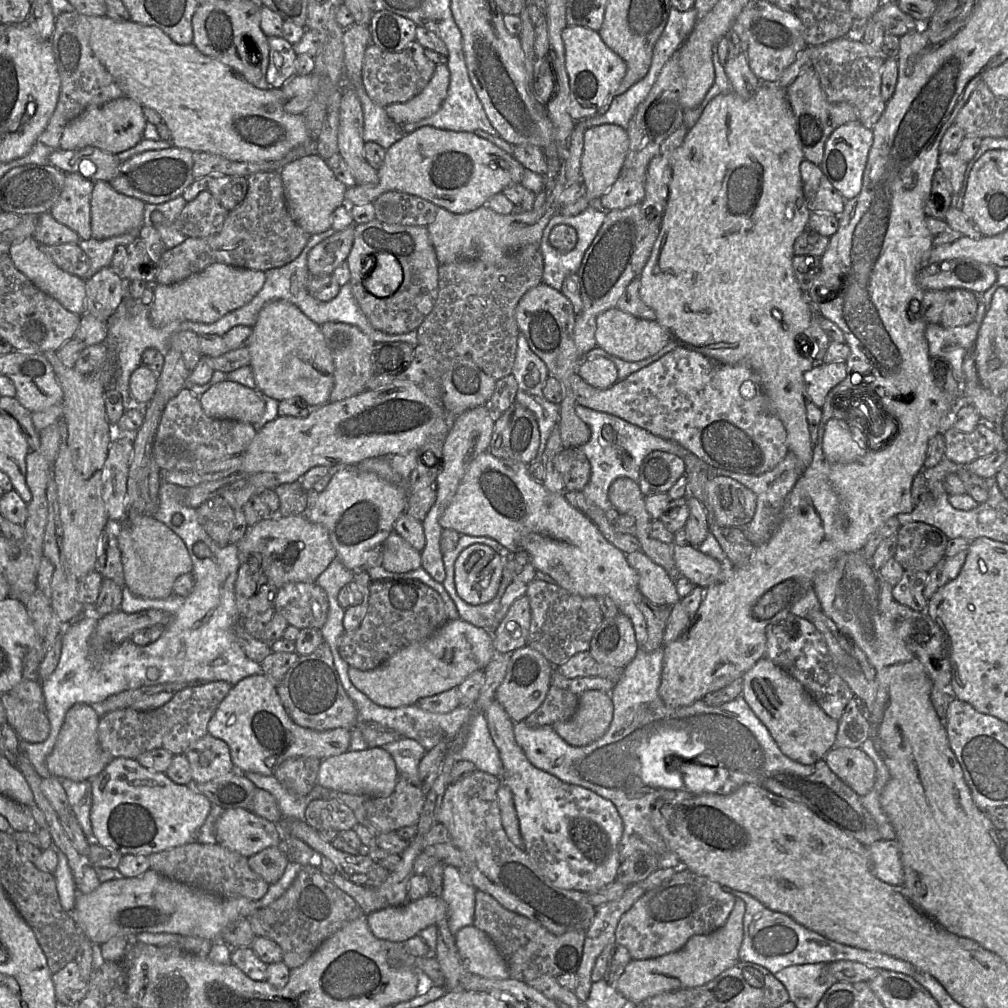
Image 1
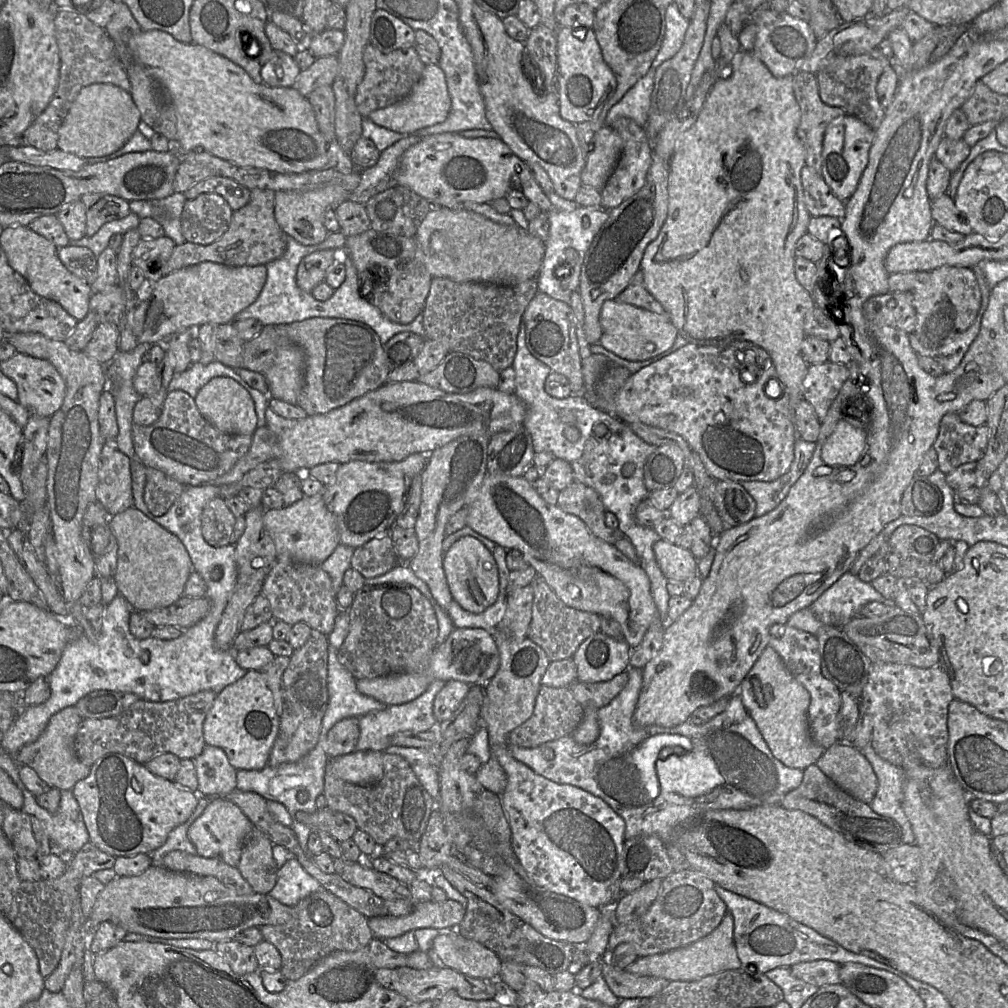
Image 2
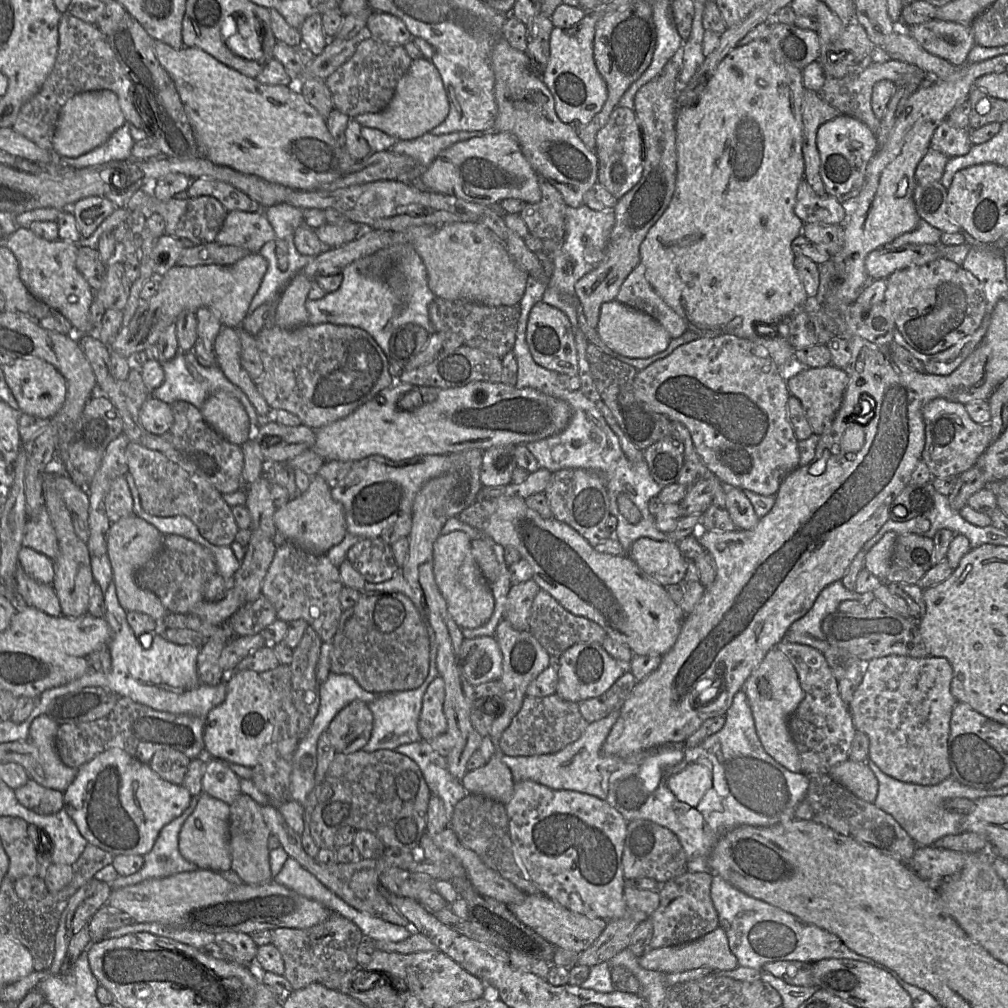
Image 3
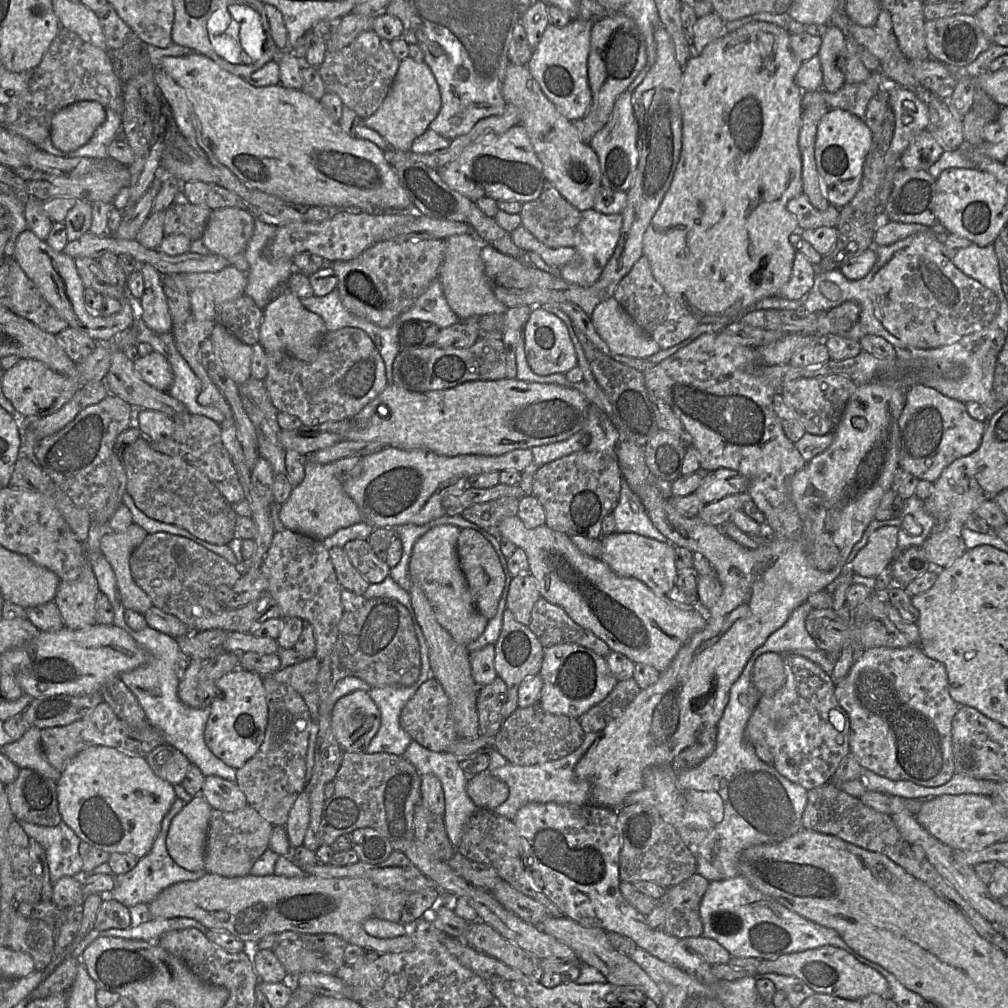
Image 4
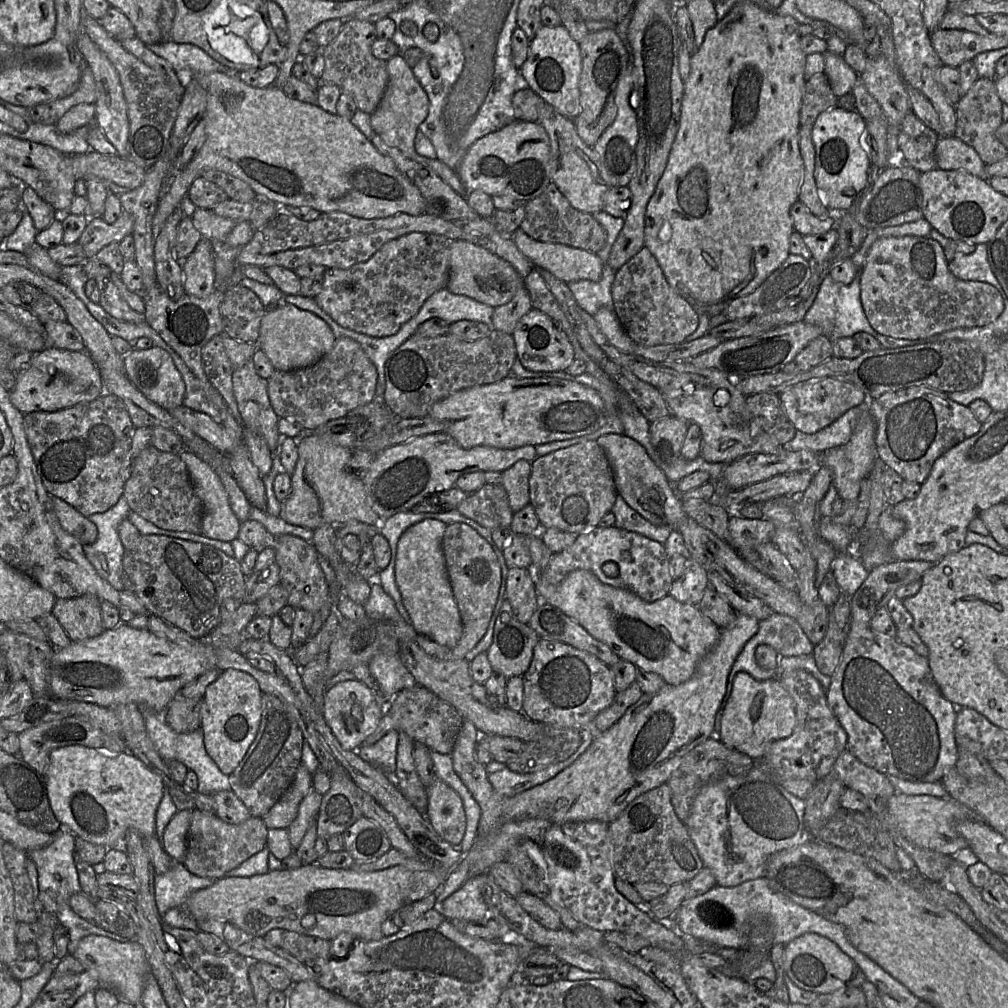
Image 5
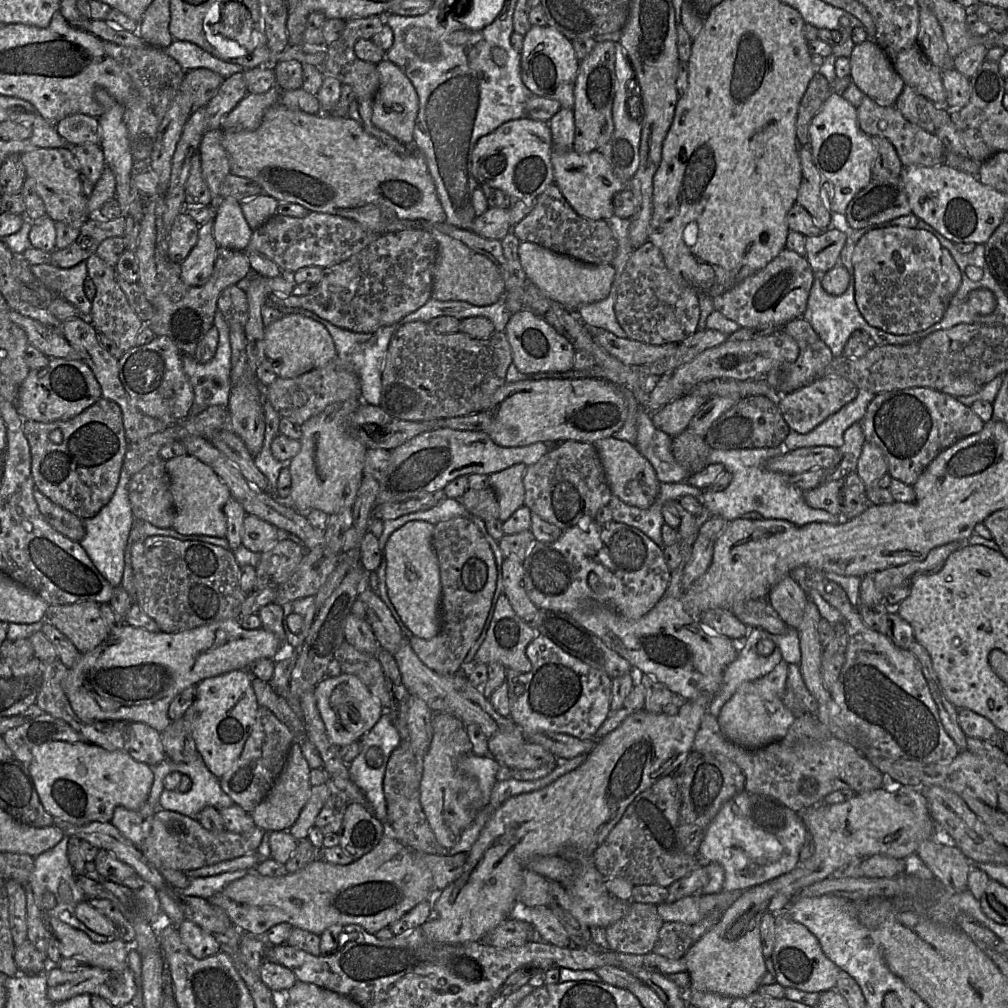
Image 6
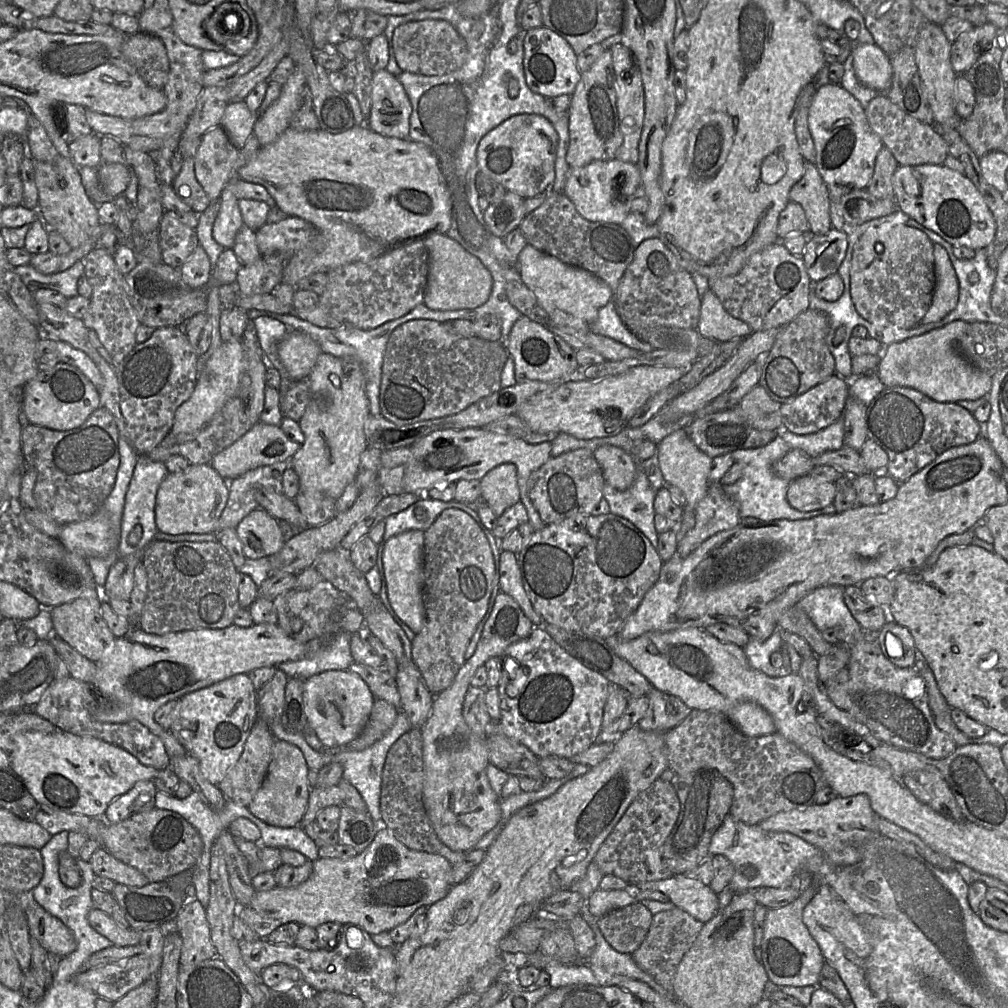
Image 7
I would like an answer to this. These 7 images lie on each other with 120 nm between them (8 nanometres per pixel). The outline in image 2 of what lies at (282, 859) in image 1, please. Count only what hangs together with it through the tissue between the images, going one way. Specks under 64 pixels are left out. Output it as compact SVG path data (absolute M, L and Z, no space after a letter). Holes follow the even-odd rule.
M257 827L244 841L236 867L256 893L268 894L276 884L279 869L272 848L271 840Z

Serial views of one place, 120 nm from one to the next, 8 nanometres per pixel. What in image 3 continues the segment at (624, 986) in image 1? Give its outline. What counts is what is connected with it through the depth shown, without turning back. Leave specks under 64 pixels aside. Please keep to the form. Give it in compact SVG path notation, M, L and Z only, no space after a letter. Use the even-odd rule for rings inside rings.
M720 926L703 937L686 944L649 949L639 958L639 964L646 970L665 974L684 972L701 967L708 967L714 971L728 971L739 966L736 956L730 950L726 932Z

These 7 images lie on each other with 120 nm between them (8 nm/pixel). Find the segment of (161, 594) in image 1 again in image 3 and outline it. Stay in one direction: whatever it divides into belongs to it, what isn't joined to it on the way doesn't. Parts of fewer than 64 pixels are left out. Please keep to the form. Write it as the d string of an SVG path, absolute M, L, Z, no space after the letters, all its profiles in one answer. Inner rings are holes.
M134 514L111 523L107 536L107 556L120 605L126 612L147 614L158 622L158 627L164 616L172 612L165 609L156 594L137 584L135 574L158 553L163 538L164 535L156 527Z

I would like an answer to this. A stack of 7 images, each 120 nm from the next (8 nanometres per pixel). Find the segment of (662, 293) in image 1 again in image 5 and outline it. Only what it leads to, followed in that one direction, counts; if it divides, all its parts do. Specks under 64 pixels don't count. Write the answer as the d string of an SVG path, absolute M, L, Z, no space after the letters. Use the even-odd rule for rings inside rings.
M741 1L736 3L729 13L716 25L709 29L705 35L702 45L697 48L695 53L691 53L690 58L690 74L684 82L684 93L681 105L681 115L679 121L679 128L673 142L668 162L665 171L657 183L655 192L651 196L645 214L645 232L644 243L645 246L656 258L659 266L661 267L664 276L666 277L669 285L684 299L686 299L697 313L706 313L709 316L721 314L723 310L736 298L744 297L753 291L755 291L768 277L775 271L781 264L787 259L790 254L789 243L790 235L794 231L793 220L790 215L790 209L792 205L799 198L799 190L804 176L804 163L799 149L799 132L800 132L800 109L802 99L804 95L806 78L805 78L805 66L806 66L806 54L803 52L800 44L801 35L799 33L799 23L791 16L781 16L774 10L766 10L753 2Z

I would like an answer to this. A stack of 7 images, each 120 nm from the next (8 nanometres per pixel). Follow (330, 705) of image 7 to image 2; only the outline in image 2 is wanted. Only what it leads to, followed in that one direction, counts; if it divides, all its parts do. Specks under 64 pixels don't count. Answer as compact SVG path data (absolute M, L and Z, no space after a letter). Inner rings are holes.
M347 717L336 722L328 731L325 752L329 758L355 751L360 736L359 718Z

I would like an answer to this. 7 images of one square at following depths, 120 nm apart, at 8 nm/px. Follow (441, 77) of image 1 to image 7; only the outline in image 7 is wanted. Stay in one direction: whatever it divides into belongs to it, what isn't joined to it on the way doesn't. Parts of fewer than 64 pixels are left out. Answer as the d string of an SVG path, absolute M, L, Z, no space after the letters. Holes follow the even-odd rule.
M387 69L373 72L371 111L365 126L383 136L407 139L411 113L410 99L397 76Z

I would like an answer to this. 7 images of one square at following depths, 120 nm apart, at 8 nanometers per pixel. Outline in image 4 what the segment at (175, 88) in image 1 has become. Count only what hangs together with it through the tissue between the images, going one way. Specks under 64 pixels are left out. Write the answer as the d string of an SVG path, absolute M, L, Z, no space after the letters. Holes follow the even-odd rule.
M192 52L179 57L165 56L158 60L158 65L185 90L200 123L204 141L211 148L216 158L249 187L277 196L297 208L322 206L345 210L352 213L365 212L369 214L415 211L410 196L401 185L394 169L387 162L384 156L384 150L367 139L350 136L344 132L340 127L340 124L330 116L320 101L314 99L301 89L286 88L281 84L255 87L248 83L246 79L222 69L209 57L197 52Z

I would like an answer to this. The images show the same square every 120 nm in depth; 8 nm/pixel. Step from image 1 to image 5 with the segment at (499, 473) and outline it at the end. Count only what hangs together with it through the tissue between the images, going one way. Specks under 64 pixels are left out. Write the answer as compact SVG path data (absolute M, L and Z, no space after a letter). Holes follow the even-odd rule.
M538 531L526 535L526 540L532 559L531 571L534 574L534 585L540 601L560 609L592 637L606 644L620 659L632 663L638 669L659 675L668 685L679 685L695 673L701 659L717 643L721 629L705 618L697 606L679 602L670 594L649 603L629 590L603 584L592 572L583 569L570 572L559 584L547 583L541 579L541 572L553 553L547 548Z

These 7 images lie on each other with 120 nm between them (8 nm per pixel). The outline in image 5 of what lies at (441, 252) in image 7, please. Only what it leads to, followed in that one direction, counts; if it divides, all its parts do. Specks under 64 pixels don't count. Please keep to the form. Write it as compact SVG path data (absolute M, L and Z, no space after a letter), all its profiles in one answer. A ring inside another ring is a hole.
M455 240L450 244L449 280L446 288L453 294L470 297L493 308L511 301L524 286L524 280L515 268L489 249L478 244Z

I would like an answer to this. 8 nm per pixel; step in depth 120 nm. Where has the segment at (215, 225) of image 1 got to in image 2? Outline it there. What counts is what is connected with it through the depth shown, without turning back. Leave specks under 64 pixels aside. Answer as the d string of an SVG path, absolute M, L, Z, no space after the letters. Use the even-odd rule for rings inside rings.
M202 193L184 203L180 218L181 233L187 242L208 245L228 229L232 209L216 193Z

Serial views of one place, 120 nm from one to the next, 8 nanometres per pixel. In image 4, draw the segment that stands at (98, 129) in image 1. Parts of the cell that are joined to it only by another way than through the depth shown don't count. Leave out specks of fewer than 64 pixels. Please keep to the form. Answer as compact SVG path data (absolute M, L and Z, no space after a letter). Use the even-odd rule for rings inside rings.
M78 101L58 111L51 122L54 147L71 152L85 145L105 121L106 109L97 101Z

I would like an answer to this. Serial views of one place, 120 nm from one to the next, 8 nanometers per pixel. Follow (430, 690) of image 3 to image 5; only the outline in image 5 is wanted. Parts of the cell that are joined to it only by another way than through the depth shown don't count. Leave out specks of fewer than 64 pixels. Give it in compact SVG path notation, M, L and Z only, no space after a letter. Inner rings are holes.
M415 685L402 690L392 698L391 702L383 705L383 717L378 727L362 742L361 746L371 746L389 731L396 730L405 732L414 742L420 742L431 751L451 754L463 722L463 717L451 704L427 688Z

